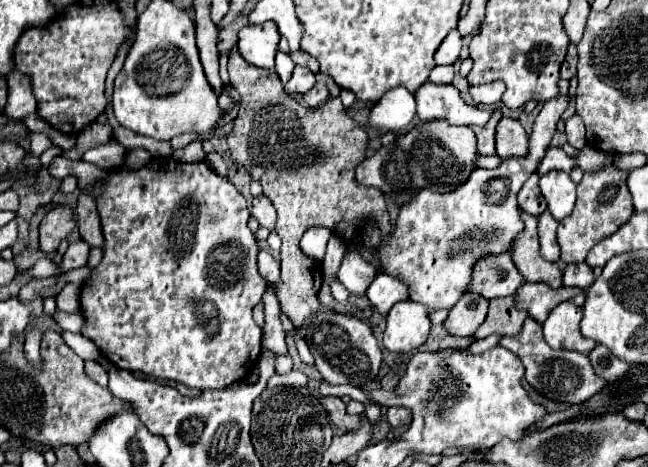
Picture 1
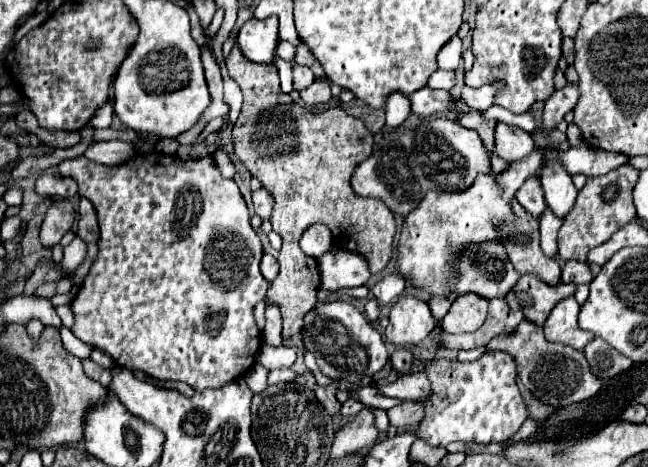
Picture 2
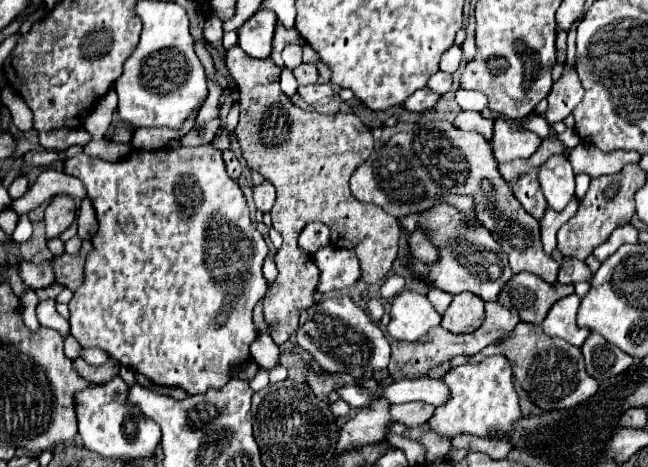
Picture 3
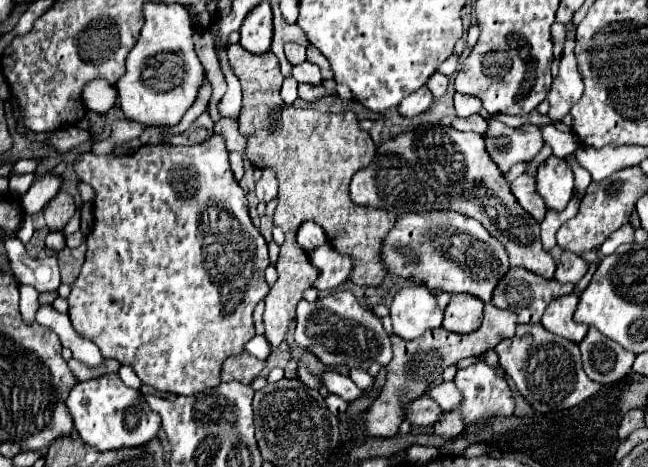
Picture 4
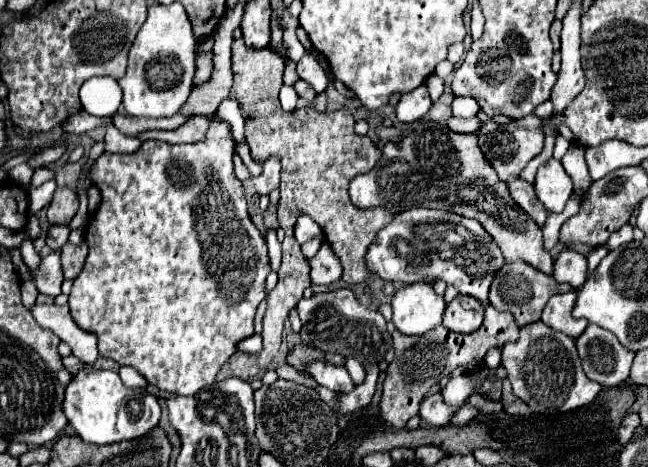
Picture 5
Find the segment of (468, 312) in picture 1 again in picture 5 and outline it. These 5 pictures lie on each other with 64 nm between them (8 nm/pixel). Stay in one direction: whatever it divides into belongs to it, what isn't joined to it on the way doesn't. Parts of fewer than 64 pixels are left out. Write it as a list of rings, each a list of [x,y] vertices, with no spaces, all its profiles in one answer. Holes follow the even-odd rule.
[[[456,296],[444,312],[444,326],[460,334],[476,332],[482,326],[482,320],[484,320],[484,308],[472,296]]]

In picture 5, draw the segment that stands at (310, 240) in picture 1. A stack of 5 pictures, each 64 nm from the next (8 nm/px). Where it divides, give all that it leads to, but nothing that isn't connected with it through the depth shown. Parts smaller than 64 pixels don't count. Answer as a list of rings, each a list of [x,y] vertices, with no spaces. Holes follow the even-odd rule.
[[[298,216],[296,226],[294,226],[294,236],[300,244],[312,240],[312,238],[320,238],[322,228],[310,218],[310,216]]]

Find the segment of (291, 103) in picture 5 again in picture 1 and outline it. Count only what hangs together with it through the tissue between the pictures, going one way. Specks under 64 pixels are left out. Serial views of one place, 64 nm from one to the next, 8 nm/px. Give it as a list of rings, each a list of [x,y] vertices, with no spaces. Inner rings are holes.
[[[278,52],[278,54],[276,54],[276,72],[278,72],[278,76],[280,76],[282,84],[286,84],[286,82],[290,80],[292,70],[294,70],[294,62],[290,60],[290,56],[288,56],[288,54]]]

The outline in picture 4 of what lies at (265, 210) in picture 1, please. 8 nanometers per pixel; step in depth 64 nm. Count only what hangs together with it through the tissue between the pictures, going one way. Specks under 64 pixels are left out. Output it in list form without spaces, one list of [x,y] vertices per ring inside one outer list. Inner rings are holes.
[[[270,170],[262,172],[262,178],[256,180],[256,194],[260,200],[270,202],[276,194],[278,194],[278,180],[276,174],[272,174]]]

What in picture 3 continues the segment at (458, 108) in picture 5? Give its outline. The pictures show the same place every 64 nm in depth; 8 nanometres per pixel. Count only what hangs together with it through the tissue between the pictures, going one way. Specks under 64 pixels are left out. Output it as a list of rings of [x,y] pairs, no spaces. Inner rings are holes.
[[[458,90],[456,102],[462,110],[482,112],[486,108],[486,96],[482,92],[474,92],[474,90]]]

